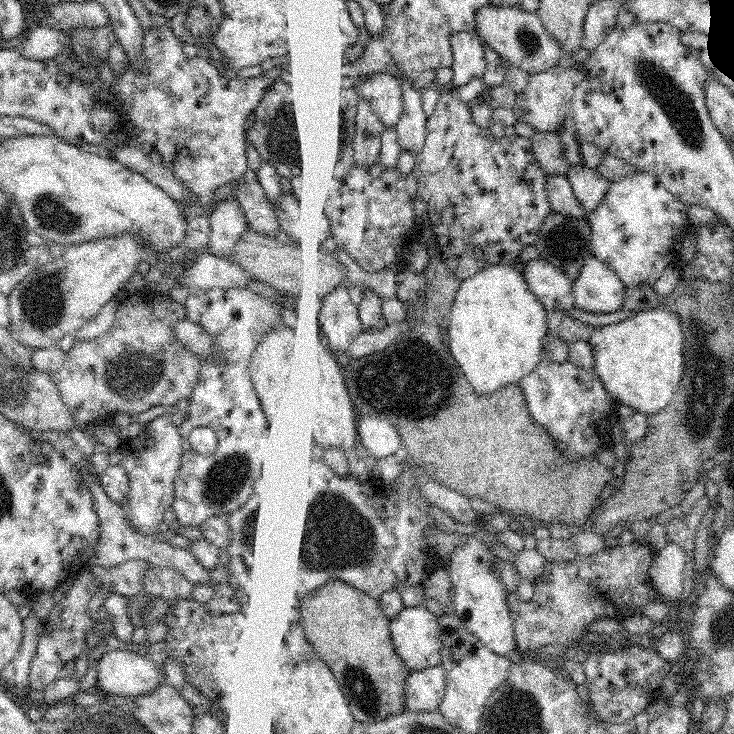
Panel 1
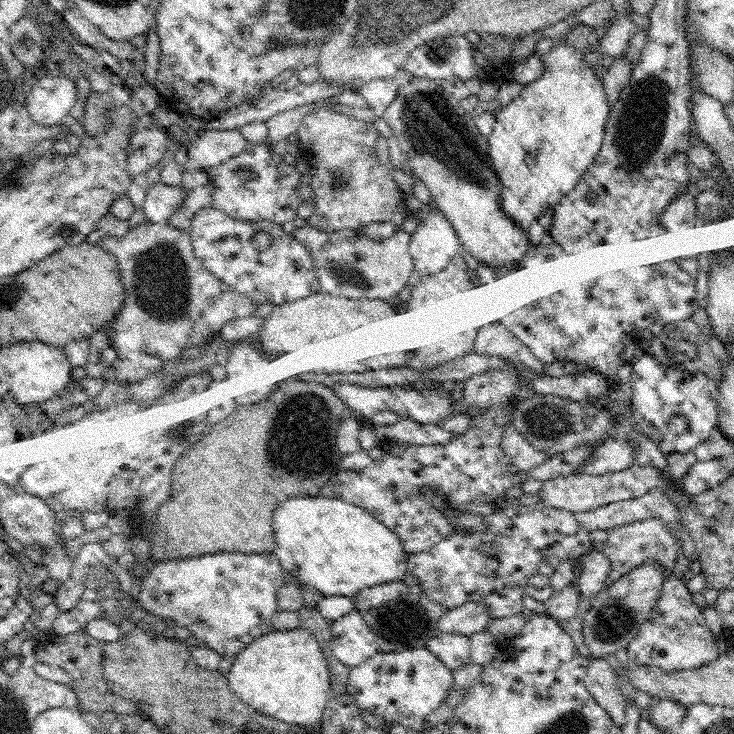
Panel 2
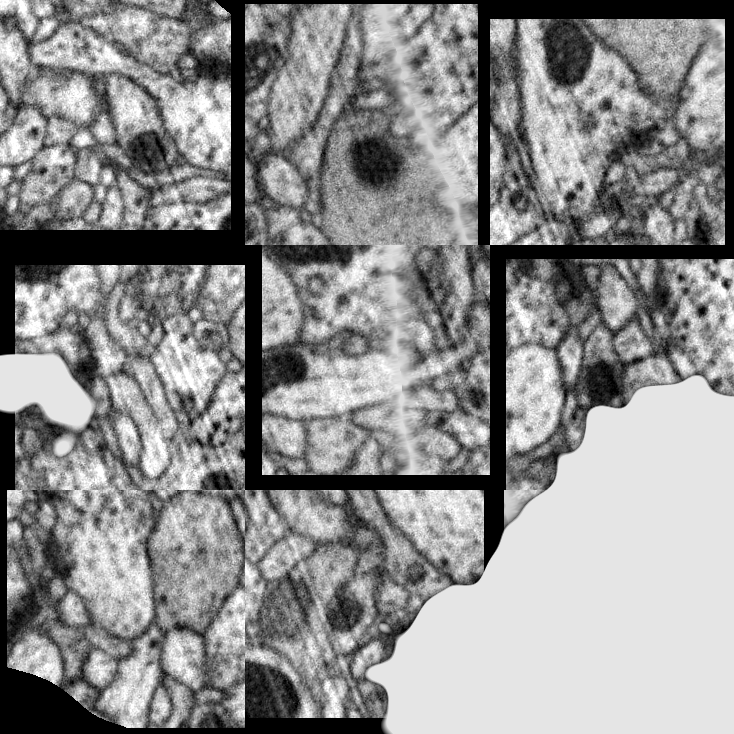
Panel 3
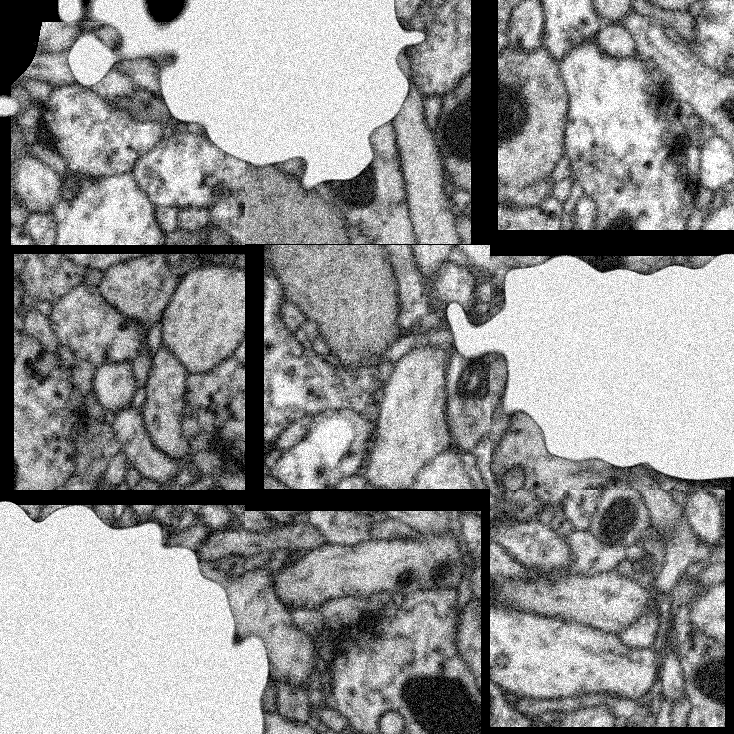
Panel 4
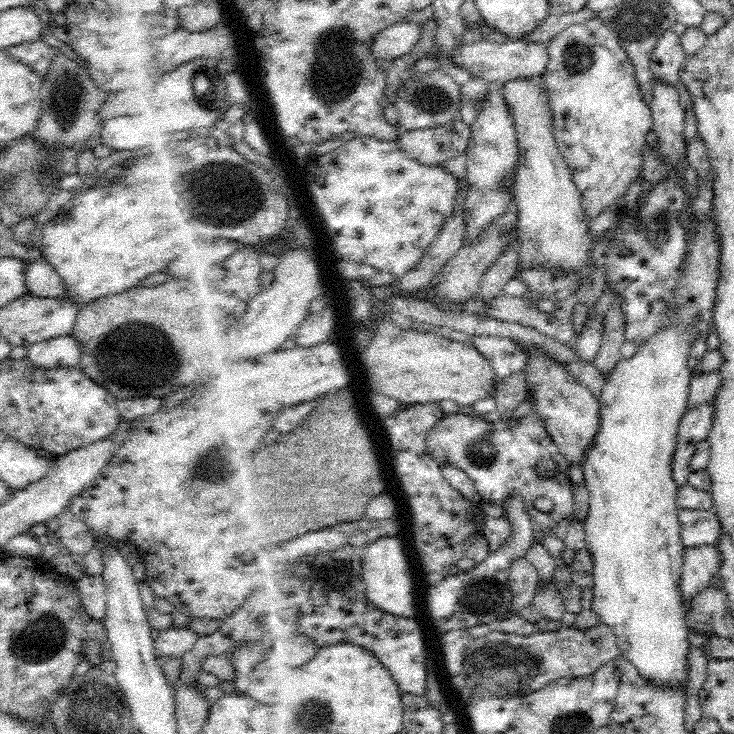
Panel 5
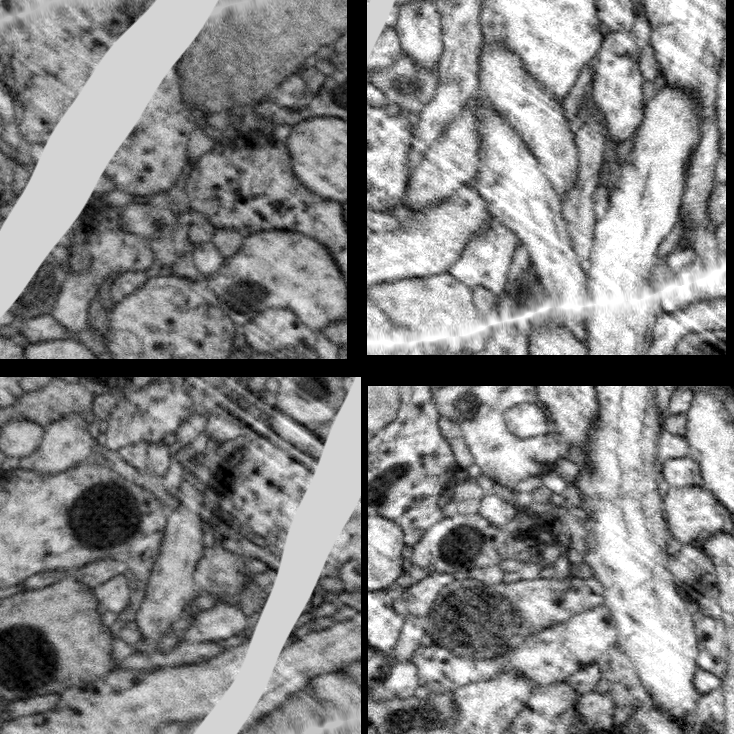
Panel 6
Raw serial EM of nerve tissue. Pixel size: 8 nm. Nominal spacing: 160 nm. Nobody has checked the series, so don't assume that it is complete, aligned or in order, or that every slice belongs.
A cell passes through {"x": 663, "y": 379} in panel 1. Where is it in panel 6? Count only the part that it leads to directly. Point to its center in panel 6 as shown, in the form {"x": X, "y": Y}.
{"x": 282, "y": 270}

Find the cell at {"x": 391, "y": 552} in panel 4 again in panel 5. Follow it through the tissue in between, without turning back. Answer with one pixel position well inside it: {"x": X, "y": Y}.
{"x": 569, "y": 410}

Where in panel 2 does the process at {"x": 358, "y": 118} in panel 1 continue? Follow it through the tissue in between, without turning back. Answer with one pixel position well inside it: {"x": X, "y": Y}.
{"x": 518, "y": 452}

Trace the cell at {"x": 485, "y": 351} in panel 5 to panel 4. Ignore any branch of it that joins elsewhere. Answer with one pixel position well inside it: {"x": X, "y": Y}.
{"x": 339, "y": 525}

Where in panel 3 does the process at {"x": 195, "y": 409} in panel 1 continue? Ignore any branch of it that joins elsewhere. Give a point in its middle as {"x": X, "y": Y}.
{"x": 235, "y": 396}

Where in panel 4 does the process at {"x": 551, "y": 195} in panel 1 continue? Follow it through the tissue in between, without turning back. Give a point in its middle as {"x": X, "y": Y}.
{"x": 128, "y": 425}

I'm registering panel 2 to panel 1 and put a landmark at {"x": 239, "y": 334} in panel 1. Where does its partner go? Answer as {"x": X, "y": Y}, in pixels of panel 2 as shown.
{"x": 359, "y": 287}

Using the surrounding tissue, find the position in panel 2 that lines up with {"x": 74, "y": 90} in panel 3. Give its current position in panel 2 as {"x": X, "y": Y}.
{"x": 646, "y": 516}

